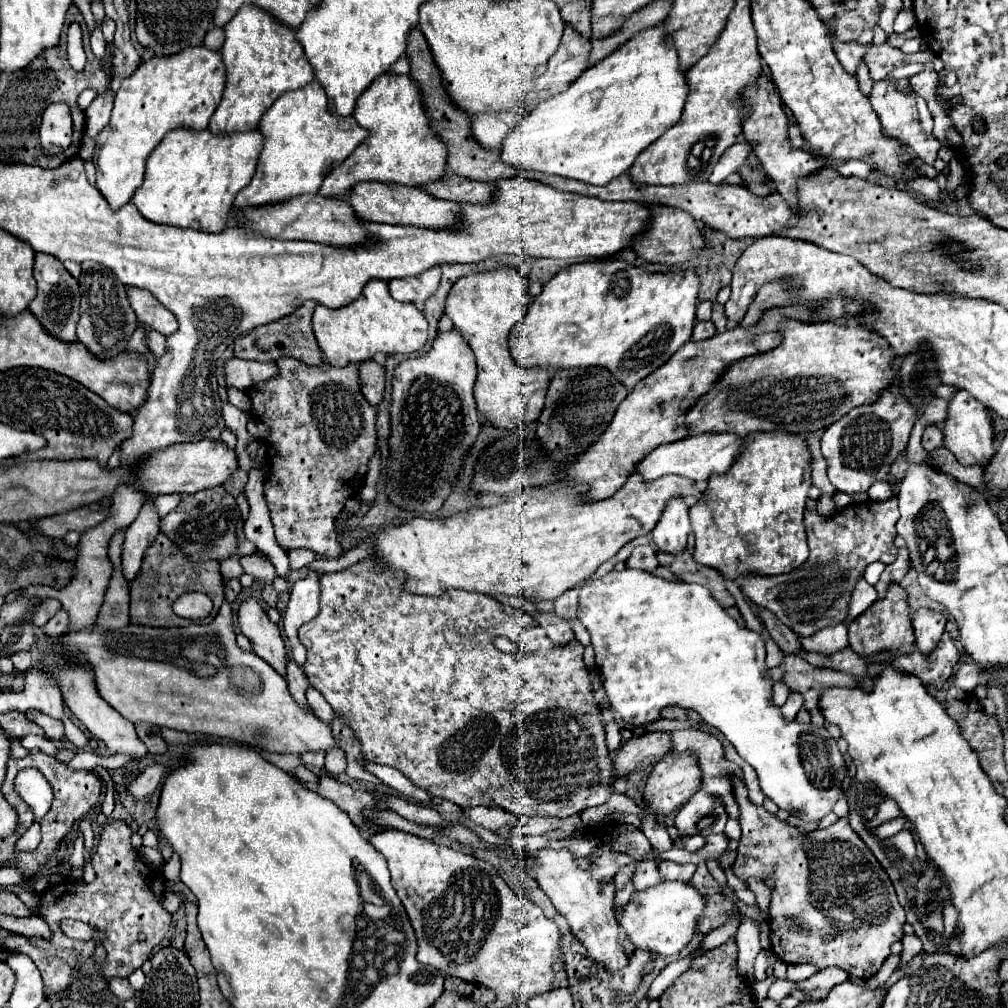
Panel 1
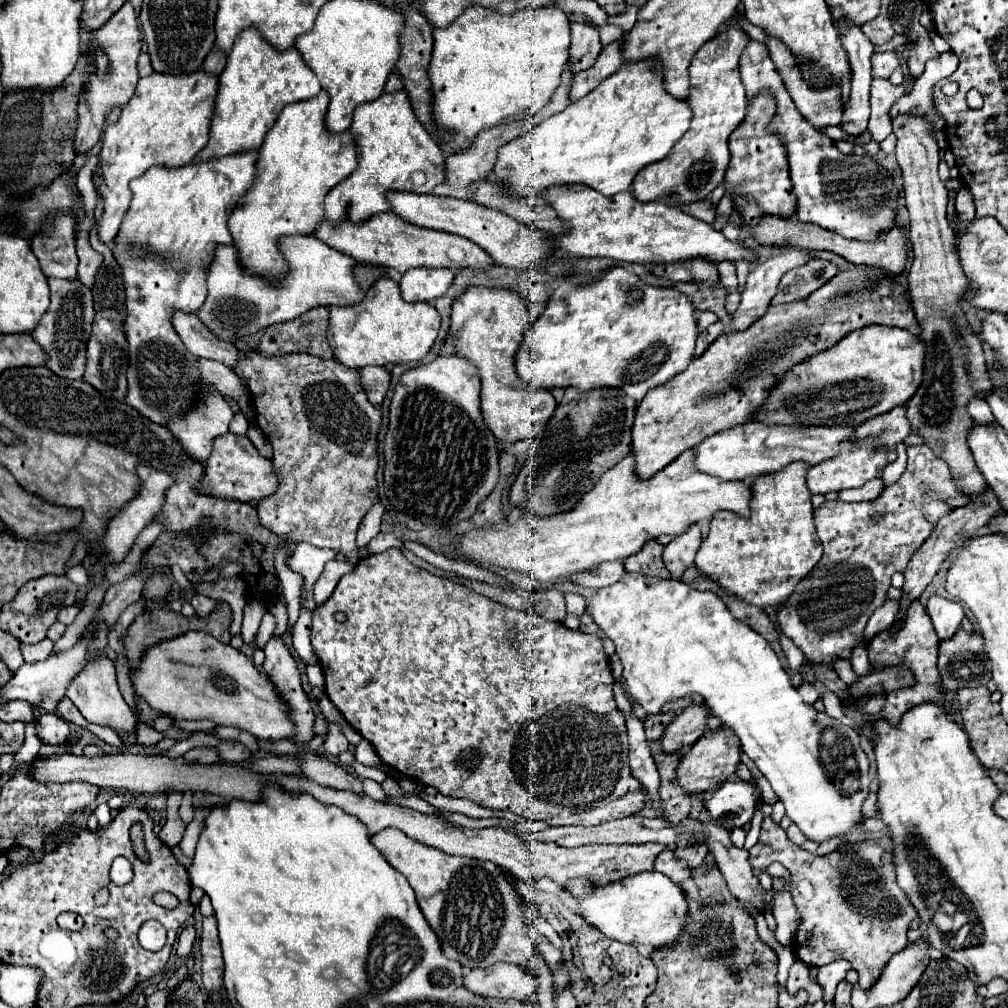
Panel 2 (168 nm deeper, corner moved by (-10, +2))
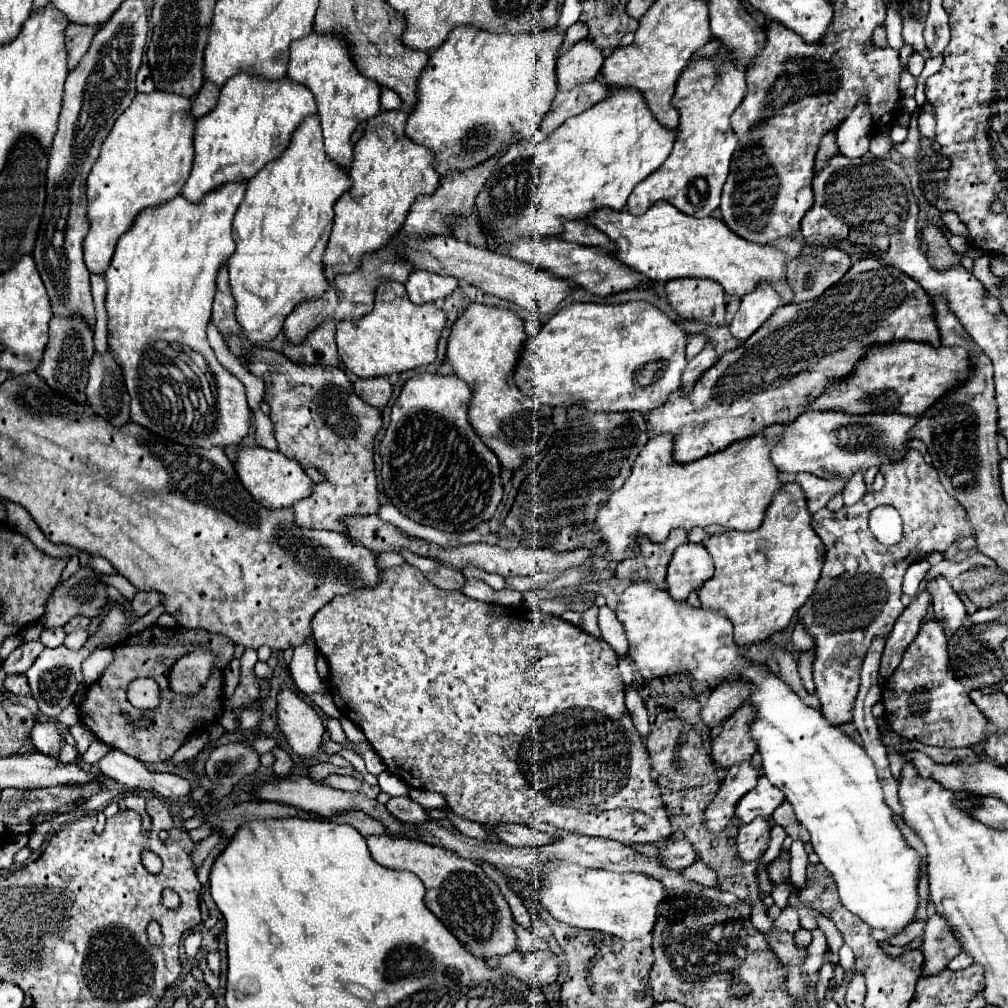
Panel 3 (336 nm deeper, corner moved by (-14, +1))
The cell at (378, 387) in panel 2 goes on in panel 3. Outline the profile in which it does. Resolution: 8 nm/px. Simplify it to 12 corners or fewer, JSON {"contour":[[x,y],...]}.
{"contour":[[386,377],[356,379],[354,393],[376,409],[392,395]]}

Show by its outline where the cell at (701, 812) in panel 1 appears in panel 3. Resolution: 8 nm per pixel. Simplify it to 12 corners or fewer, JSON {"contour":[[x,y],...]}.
{"contour":[[762,775],[756,789],[736,805],[736,817],[750,823],[770,817],[784,793]]}

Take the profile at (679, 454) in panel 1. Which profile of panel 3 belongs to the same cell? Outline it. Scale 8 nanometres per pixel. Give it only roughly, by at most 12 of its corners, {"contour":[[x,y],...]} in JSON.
{"contour":[[806,411],[782,435],[782,473],[846,479],[902,463],[918,417]]}

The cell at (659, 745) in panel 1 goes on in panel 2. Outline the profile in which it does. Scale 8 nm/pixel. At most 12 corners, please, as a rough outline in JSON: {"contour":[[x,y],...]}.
{"contour":[[690,706],[664,730],[666,754],[684,754],[706,730],[706,708]]}

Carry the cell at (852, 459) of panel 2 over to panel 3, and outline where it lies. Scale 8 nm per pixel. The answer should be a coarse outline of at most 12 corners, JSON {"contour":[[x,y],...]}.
{"contour":[[798,473],[810,513],[816,513],[844,481],[826,481],[810,473]]}

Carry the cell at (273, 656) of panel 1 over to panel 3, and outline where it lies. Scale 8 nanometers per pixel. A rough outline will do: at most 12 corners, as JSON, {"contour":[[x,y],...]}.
{"contour":[[290,689],[278,725],[296,755],[316,757],[322,719]]}

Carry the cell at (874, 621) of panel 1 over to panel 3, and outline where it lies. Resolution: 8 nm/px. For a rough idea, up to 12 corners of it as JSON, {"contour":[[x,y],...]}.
{"contour":[[922,623],[882,703],[908,741],[974,747],[986,717]]}

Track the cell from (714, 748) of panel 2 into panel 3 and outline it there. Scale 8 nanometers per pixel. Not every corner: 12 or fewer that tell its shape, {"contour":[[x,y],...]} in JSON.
{"contour":[[746,703],[712,739],[712,759],[728,765],[752,759],[754,707]]}

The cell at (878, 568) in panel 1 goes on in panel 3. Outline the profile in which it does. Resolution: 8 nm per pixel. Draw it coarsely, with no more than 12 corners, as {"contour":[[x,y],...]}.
{"contour":[[926,559],[910,565],[904,575],[904,593],[916,595],[930,563]]}

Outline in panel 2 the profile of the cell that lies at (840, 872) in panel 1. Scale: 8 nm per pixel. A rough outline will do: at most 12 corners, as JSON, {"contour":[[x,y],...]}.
{"contour":[[766,816],[748,862],[790,870],[796,958],[870,988],[918,914],[888,828],[814,856]]}

